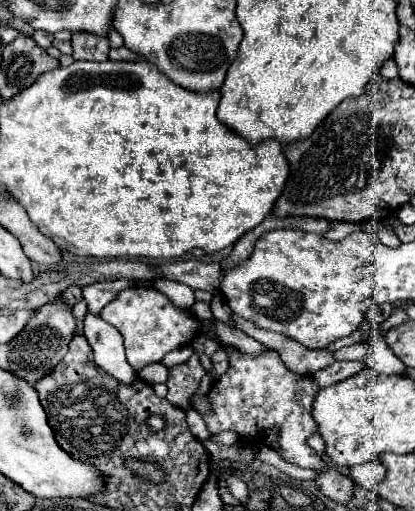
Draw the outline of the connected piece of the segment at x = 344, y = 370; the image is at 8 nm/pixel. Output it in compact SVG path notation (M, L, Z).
M335 361L327 369L321 369L319 373L315 373L313 381L323 389L323 387L335 385L343 379L349 379L349 377L357 375L359 371L363 371L363 369L365 369L365 363L361 363L361 361Z

